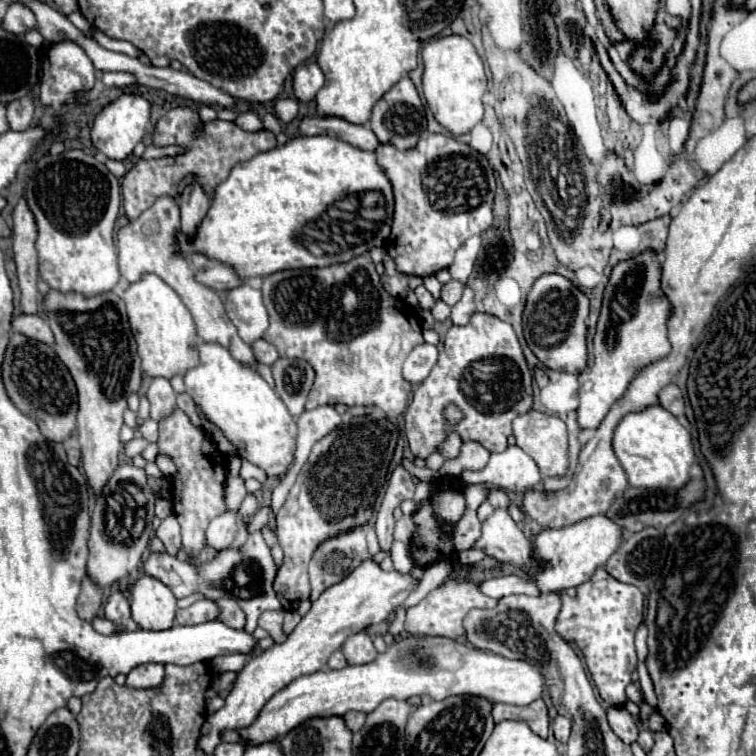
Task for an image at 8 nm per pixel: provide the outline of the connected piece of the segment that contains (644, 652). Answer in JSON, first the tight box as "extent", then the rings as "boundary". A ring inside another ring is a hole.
{"extent":[635,624,649,662],"boundary":[[[641,624],[641,626],[639,626],[639,630],[637,630],[635,634],[635,648],[638,660],[640,662],[645,662],[649,653],[646,640],[647,627],[645,626],[645,624]]]}

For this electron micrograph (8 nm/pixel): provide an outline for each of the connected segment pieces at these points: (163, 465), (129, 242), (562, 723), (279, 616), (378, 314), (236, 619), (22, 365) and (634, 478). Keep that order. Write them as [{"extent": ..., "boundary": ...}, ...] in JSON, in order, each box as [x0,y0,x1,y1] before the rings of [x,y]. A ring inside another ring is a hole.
[{"extent":[157,454,177,480],"boundary":[[[159,454],[159,456],[157,456],[157,466],[159,466],[159,470],[161,470],[167,478],[171,478],[171,480],[177,478],[177,466],[175,466],[175,462],[173,462],[171,456]]]},{"extent":[117,196,257,366],"boundary":[[[161,196],[157,198],[157,202],[145,210],[135,222],[129,222],[127,226],[123,226],[117,234],[119,238],[119,270],[125,282],[137,282],[141,280],[145,274],[157,274],[165,284],[169,284],[185,302],[185,306],[189,308],[195,326],[197,326],[197,334],[203,342],[217,342],[221,346],[225,346],[233,358],[237,358],[237,362],[245,362],[245,366],[253,366],[257,364],[253,350],[249,344],[245,344],[235,326],[231,324],[231,320],[225,314],[225,306],[221,302],[221,296],[195,282],[195,274],[191,270],[191,266],[187,264],[185,256],[181,256],[177,252],[177,244],[175,244],[175,234],[179,230],[179,202],[173,196]]]},{"extent":[553,716,571,742],"boundary":[[[557,716],[553,720],[553,734],[555,734],[555,740],[557,742],[567,742],[569,740],[569,732],[571,732],[571,722],[565,718],[565,716]]]},{"extent":[259,612,287,644],"boundary":[[[263,612],[259,616],[259,626],[271,632],[271,638],[279,644],[285,642],[287,634],[283,632],[283,612]]]},{"extent":[261,254,423,422],"boundary":[[[367,254],[327,268],[297,268],[269,274],[263,278],[261,292],[269,314],[269,328],[263,338],[271,342],[281,356],[305,358],[315,368],[317,376],[307,396],[307,410],[323,404],[379,406],[391,422],[403,414],[413,386],[403,378],[401,370],[409,352],[423,342],[421,324],[415,310],[409,310],[381,286],[373,260]]]},{"extent":[217,598,245,630],"boundary":[[[223,598],[223,600],[217,600],[217,606],[221,606],[221,618],[217,618],[219,622],[225,622],[235,630],[245,628],[245,612],[241,610],[241,606],[237,606],[237,602]]]},{"extent":[3,334,77,442],"boundary":[[[13,334],[3,360],[3,386],[11,402],[25,416],[37,422],[45,438],[53,442],[63,442],[67,436],[73,434],[77,414],[77,390],[65,364],[61,374],[61,360],[53,352],[53,348],[23,334]]]},{"extent":[613,406,695,490],"boundary":[[[647,406],[641,412],[629,412],[613,432],[613,452],[621,462],[631,486],[649,490],[681,488],[689,480],[689,468],[695,462],[691,432],[661,406]]]}]

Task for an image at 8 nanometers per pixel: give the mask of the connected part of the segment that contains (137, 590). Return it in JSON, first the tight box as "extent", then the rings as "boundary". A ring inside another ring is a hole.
{"extent":[129,576,177,630],"boundary":[[[141,576],[131,588],[129,602],[133,620],[143,630],[169,630],[173,626],[177,600],[163,582]]]}

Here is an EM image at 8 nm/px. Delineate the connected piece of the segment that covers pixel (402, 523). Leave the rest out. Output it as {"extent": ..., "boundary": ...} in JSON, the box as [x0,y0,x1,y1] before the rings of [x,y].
{"extent":[395,514,415,544],"boundary":[[[403,514],[397,522],[395,522],[395,540],[401,540],[405,544],[411,542],[413,538],[413,530],[415,530],[415,522],[413,522],[413,514]]]}

